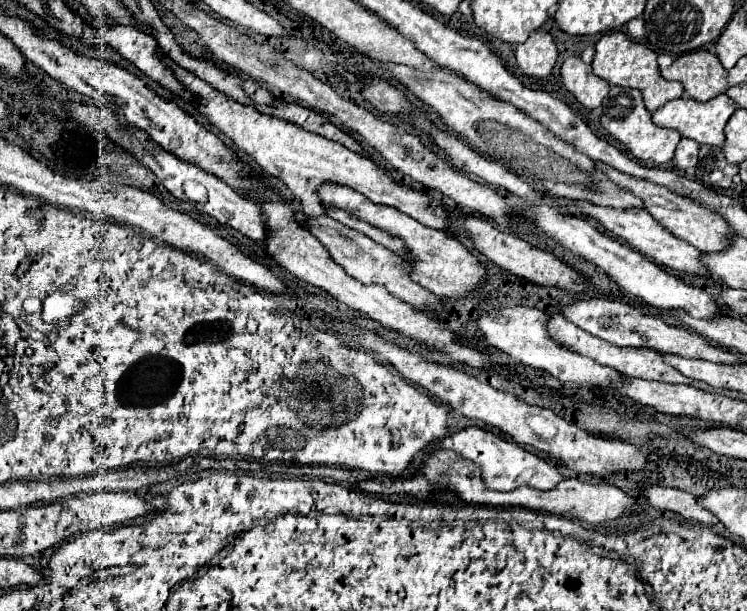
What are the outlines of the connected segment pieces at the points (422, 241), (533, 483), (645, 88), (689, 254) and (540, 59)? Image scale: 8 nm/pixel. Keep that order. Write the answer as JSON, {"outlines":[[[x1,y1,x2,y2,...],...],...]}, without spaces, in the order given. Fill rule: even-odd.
{"outlines":[[[323,182,317,188,317,196,319,196,323,210,331,210,331,208,333,210,347,210,349,214,369,222,371,226,379,226,379,230,387,230,389,234,395,234,395,238,403,240,407,250,411,250,409,266,411,266,413,282,427,288,435,296,463,298,463,296,469,296,477,284,481,284,481,280,485,276,483,266,479,264,479,260,473,254,467,252,467,248,461,242,457,242,447,232,427,228,421,222,417,222,415,218,411,218,391,206,375,204,369,198,365,198,363,194,359,194,347,186,339,186,335,182]],[[467,426,467,428,463,428,451,436,445,436,439,442,439,446,445,450,455,450,463,458,477,464,481,468,481,478,483,478,485,486,491,490,507,492,507,490,515,490,519,486,551,490,553,486,557,486,557,482,563,480,563,476,559,474,559,470,551,462,547,462,547,460,539,458,537,454,521,448,517,442,509,442,509,440,505,440,505,438,501,438,489,430,483,430,479,426]],[[609,32,603,34,603,38,595,46,595,58,593,58,593,70,597,76,607,80,609,84,619,84,625,88,637,88,643,94,645,106,649,112,655,112,665,102,675,100,683,96,683,84,681,82,667,82,657,66,657,54,647,48,641,42,633,42,625,32]],[[569,200,577,210,579,216,583,218,591,218,597,220,601,226,605,226,611,234,615,234,617,238,625,240,631,248,639,250,643,256,653,258,655,264,659,266,667,266,679,272,693,272,693,274,705,274,705,268,699,264,699,250,679,238,675,238,671,232,667,232,663,226,659,226,657,220,653,220,643,208,603,208,597,204,591,204,589,200]],[[535,30,527,42,517,44,515,58,519,68,535,78,547,78,557,62,557,46,549,32]]]}

